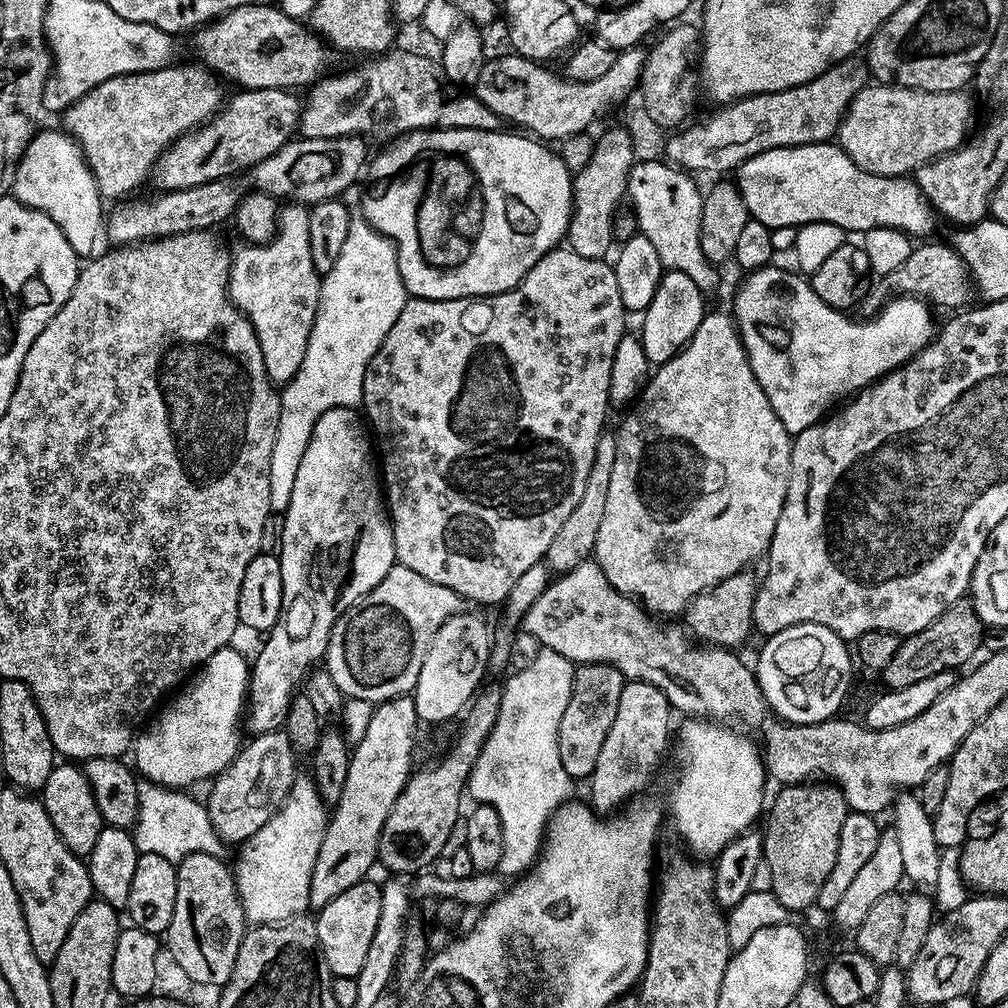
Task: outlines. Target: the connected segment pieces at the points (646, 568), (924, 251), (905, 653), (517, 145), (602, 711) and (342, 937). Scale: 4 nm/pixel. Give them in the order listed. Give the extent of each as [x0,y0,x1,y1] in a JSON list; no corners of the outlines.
[[594,310,793,618],[882,242,970,310],[882,599,986,690],[363,128,572,300],[558,664,625,782],[315,878,382,977]]

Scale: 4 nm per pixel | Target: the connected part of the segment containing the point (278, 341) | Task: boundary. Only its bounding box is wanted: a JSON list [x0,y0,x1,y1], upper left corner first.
[228,202,321,385]

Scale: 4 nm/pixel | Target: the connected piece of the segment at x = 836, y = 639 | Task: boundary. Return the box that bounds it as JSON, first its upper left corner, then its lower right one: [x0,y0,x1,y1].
[754,624,854,724]

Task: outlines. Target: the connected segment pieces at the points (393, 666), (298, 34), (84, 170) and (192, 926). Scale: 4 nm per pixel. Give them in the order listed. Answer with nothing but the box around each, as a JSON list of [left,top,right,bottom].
[[326,562,465,706],[195,4,329,90],[11,131,102,258],[166,854,246,986]]

